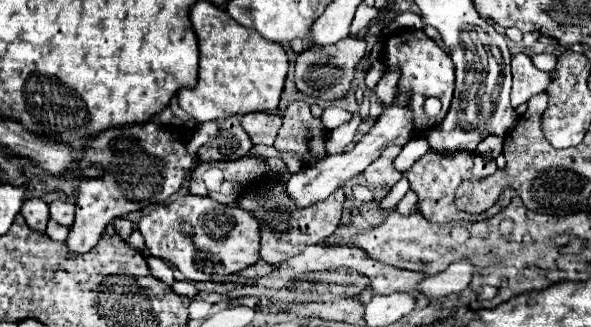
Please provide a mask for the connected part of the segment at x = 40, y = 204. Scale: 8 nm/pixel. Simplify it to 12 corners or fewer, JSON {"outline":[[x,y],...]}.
{"outline":[[25,200],[21,214],[31,230],[45,232],[49,206]]}

